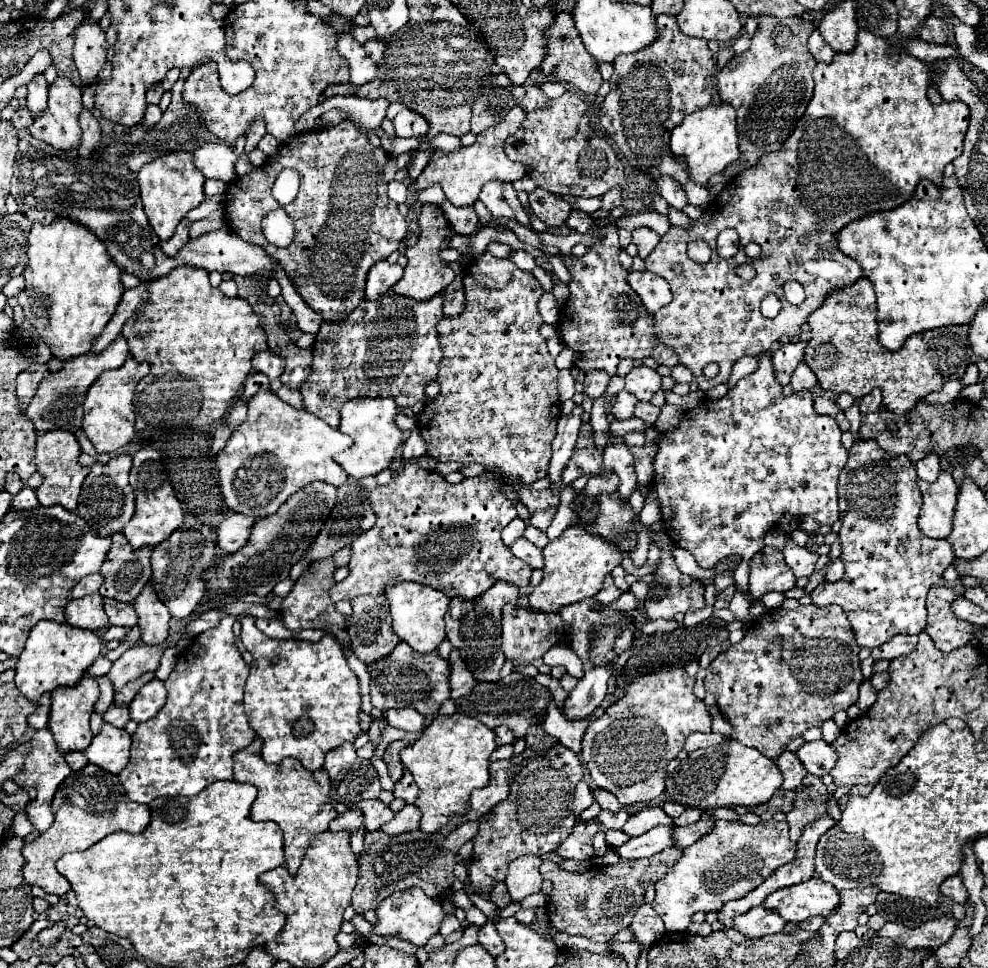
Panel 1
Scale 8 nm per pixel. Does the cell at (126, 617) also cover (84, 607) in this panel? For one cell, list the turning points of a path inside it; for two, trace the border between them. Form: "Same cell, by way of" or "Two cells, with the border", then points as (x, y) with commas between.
Two cells, with the border (104, 598), (102, 607), (104, 607), (105, 614), (108, 616), (109, 625)

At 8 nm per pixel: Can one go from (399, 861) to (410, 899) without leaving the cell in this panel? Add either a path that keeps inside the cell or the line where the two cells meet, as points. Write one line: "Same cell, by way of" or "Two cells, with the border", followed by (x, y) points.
Two cells, with the border (376, 911), (379, 904), (387, 896), (414, 887), (422, 888), (422, 891), (425, 891), (425, 894), (431, 896), (431, 898), (441, 898)

